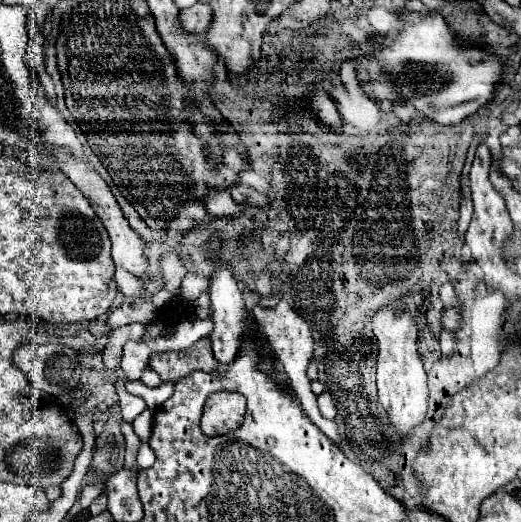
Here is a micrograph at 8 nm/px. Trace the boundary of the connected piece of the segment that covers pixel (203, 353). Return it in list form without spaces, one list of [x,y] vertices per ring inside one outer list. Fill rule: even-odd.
[[[203,338],[195,342],[195,346],[191,346],[189,350],[155,354],[149,366],[161,376],[163,382],[177,382],[193,370],[213,372],[217,368],[217,360],[211,354],[209,338]]]

